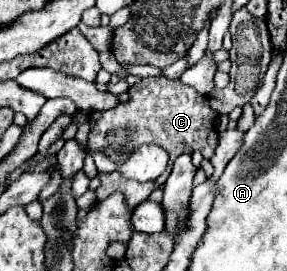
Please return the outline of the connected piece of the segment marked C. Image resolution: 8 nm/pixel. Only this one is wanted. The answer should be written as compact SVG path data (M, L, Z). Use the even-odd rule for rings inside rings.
M167 77L142 78L139 83L129 89L129 93L131 98L127 103L121 103L109 111L91 113L91 117L89 117L89 123L91 123L89 149L99 149L99 151L105 149L107 147L107 131L131 127L137 119L137 133L129 133L129 137L135 141L135 145L155 143L155 145L161 145L163 149L167 149L169 165L181 153L201 151L205 159L209 159L215 153L217 137L219 137L217 129L215 129L217 113L209 107L209 99L205 95L197 93L193 87L189 87L181 81L171 81Z

